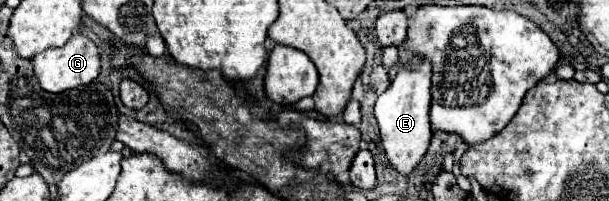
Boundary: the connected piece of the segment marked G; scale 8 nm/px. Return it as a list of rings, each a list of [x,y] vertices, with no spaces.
[[[76,33],[70,37],[70,41],[64,47],[58,49],[46,49],[32,59],[34,75],[44,91],[48,93],[62,93],[66,89],[74,89],[80,85],[88,85],[100,75],[100,55],[96,45],[84,37],[82,33]]]

